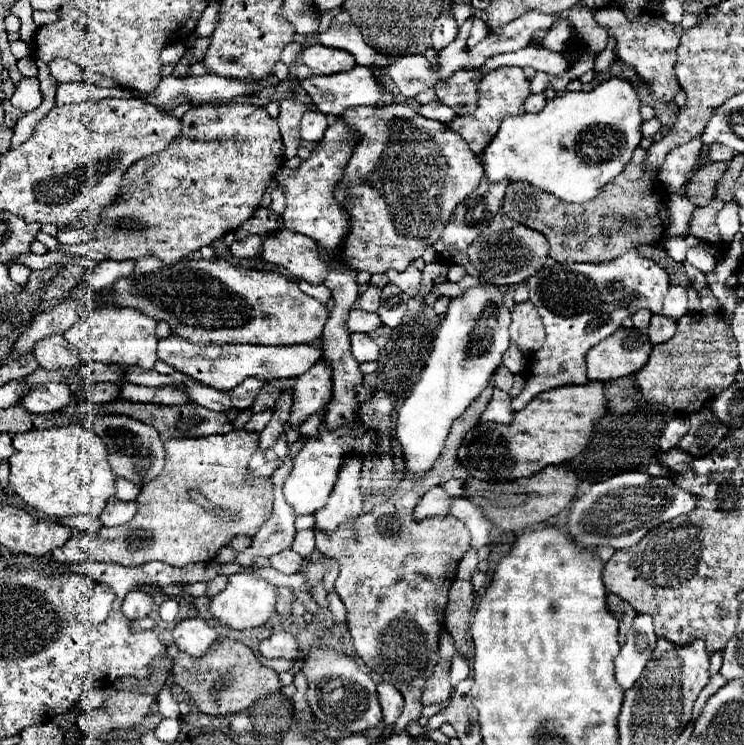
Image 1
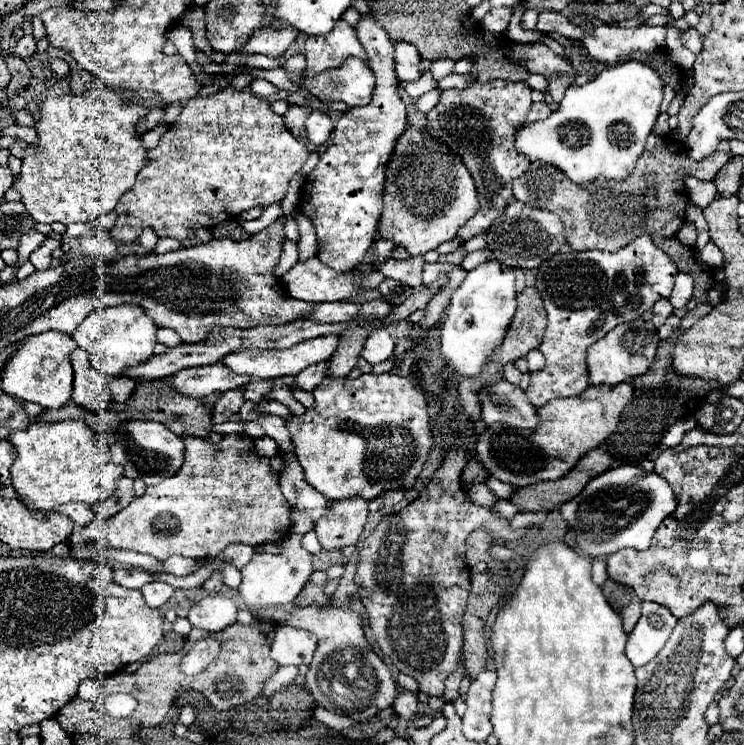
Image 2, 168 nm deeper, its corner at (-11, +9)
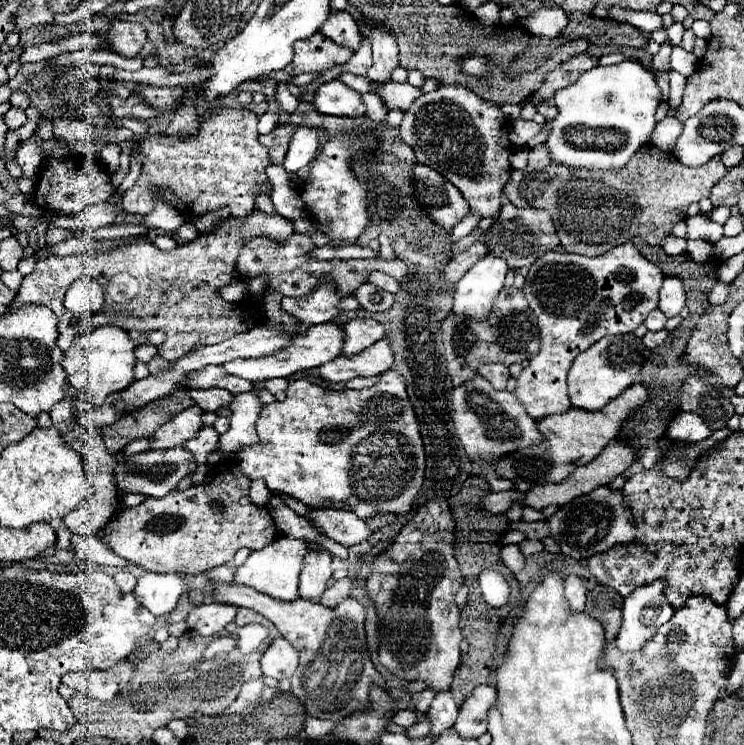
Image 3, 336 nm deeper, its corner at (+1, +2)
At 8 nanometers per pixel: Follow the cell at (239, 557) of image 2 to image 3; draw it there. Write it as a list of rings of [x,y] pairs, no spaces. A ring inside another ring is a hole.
[[[144,573],[138,579],[134,595],[136,595],[138,603],[142,603],[150,613],[160,617],[160,615],[170,613],[176,607],[178,597],[184,591],[186,591],[184,577],[180,577],[176,573],[168,573],[168,575]]]

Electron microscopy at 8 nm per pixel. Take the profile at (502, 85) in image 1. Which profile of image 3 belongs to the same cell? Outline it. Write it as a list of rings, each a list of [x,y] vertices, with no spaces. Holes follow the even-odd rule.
[[[440,85],[412,103],[398,133],[414,149],[418,163],[436,169],[460,189],[472,213],[490,217],[500,211],[502,189],[512,173],[508,161],[512,145],[508,141],[508,119],[498,105],[480,99],[462,85]]]

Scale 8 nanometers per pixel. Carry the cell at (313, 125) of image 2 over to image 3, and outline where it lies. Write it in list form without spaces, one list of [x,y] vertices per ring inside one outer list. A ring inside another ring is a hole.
[[[298,127],[284,159],[286,173],[298,173],[302,167],[310,165],[316,159],[318,149],[320,149],[318,133],[310,127]]]

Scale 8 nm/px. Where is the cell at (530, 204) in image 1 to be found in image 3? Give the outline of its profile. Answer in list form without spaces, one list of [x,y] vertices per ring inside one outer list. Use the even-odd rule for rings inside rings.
[[[538,145],[530,149],[528,167],[512,171],[504,195],[516,207],[546,209],[568,253],[598,257],[636,235],[648,245],[660,245],[662,239],[672,233],[672,227],[686,219],[688,205],[710,197],[710,189],[726,171],[720,157],[690,169],[656,145],[644,145],[620,171],[572,169],[568,165],[556,165],[556,161],[548,157],[548,149]]]

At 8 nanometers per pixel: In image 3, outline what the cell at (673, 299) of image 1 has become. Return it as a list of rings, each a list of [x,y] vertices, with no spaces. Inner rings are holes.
[[[666,277],[662,287],[660,287],[660,303],[658,309],[666,315],[666,317],[674,317],[682,311],[682,307],[686,305],[686,291],[684,285],[678,277]]]

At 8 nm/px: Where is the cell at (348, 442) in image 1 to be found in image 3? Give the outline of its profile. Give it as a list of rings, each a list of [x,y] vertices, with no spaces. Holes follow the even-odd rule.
[[[396,371],[384,373],[382,379],[374,387],[360,389],[360,391],[352,391],[352,389],[328,391],[328,389],[320,387],[318,383],[310,383],[306,379],[292,381],[288,391],[286,391],[284,401],[274,401],[274,403],[262,407],[262,413],[260,413],[260,417],[256,421],[256,431],[258,431],[258,443],[252,445],[252,447],[242,447],[234,455],[234,459],[238,461],[242,473],[246,477],[250,477],[252,481],[262,479],[272,493],[290,495],[290,497],[302,501],[306,507],[312,507],[312,509],[322,509],[322,507],[344,509],[344,511],[356,513],[360,519],[368,519],[368,517],[374,517],[378,513],[406,515],[412,509],[412,503],[414,503],[414,499],[416,499],[416,495],[418,495],[418,491],[420,491],[420,487],[424,483],[424,443],[422,443],[422,437],[420,437],[420,429],[418,429],[418,421],[416,421],[416,415],[414,415],[414,409],[412,409],[412,401],[410,401],[410,397],[406,393],[404,377],[400,373],[396,373]]]

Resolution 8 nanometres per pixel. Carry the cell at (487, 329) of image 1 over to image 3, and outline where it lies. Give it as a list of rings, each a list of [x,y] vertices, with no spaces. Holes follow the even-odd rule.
[[[490,253],[482,257],[458,281],[452,313],[472,319],[488,317],[496,295],[504,287],[506,273],[508,273],[508,265],[502,257],[492,257]]]

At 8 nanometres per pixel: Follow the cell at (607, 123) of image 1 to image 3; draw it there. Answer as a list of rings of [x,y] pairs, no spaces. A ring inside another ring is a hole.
[[[636,61],[610,67],[594,67],[580,75],[572,87],[554,95],[558,115],[544,143],[554,161],[586,169],[622,169],[630,157],[650,141],[654,113],[662,101],[662,91],[654,75]]]

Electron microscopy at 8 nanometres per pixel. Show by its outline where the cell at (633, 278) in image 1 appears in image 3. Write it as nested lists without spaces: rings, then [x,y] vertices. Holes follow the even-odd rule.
[[[632,243],[618,245],[600,257],[582,257],[582,255],[572,255],[572,253],[548,251],[532,263],[526,275],[524,295],[530,303],[530,309],[538,317],[542,347],[538,355],[530,359],[530,365],[520,373],[518,385],[514,391],[516,397],[522,401],[522,405],[526,407],[530,417],[540,421],[548,415],[564,413],[570,409],[566,373],[572,367],[574,357],[586,351],[592,343],[600,341],[606,335],[630,333],[638,325],[642,325],[648,313],[658,307],[658,291],[660,291],[662,281],[664,281],[664,273],[654,263],[650,263],[646,257],[642,257],[640,251]]]

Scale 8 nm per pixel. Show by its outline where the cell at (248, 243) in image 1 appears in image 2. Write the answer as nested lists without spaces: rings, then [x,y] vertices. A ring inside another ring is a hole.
[[[284,238],[284,246],[282,246],[282,261],[279,261],[278,265],[274,270],[274,274],[277,278],[282,276],[298,262],[298,244]]]

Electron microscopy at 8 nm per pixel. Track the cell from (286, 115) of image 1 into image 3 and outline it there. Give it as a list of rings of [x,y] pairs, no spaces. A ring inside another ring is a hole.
[[[286,123],[286,125],[276,127],[272,133],[258,137],[258,141],[268,149],[272,163],[282,165],[282,161],[286,157],[286,151],[288,151],[288,143],[290,143],[294,131],[296,131],[296,125]]]

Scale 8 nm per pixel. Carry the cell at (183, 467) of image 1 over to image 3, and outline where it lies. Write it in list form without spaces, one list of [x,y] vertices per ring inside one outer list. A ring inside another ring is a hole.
[[[236,465],[224,467],[222,473],[214,475],[212,483],[202,483],[198,487],[190,487],[186,491],[170,491],[166,497],[156,499],[148,497],[142,505],[138,507],[124,507],[112,519],[108,525],[102,529],[102,539],[104,543],[122,559],[144,567],[146,571],[152,573],[180,573],[180,575],[198,575],[204,571],[210,571],[214,567],[220,567],[224,563],[230,563],[234,559],[234,553],[240,547],[246,549],[262,549],[264,545],[272,543],[278,537],[278,529],[274,525],[272,515],[268,513],[266,507],[256,507],[250,497],[248,497],[248,485],[250,479],[240,473]],[[214,503],[220,503],[222,509],[214,509]]]

